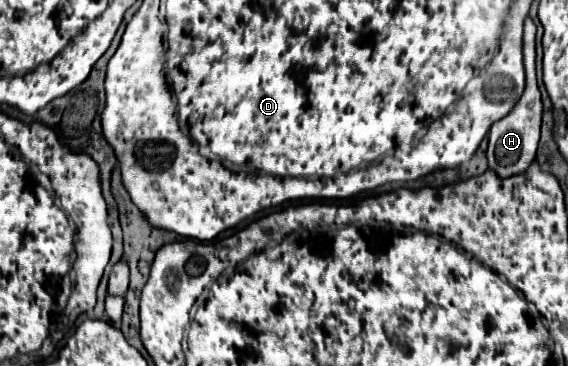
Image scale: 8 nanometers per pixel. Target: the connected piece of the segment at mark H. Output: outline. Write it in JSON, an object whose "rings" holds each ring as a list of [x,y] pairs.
{"rings":[[[528,16],[524,22],[524,68],[526,68],[526,90],[522,94],[522,98],[516,102],[516,108],[512,108],[512,112],[508,112],[508,116],[504,116],[502,120],[498,120],[496,124],[492,124],[490,128],[490,142],[488,142],[488,164],[490,168],[500,176],[500,178],[508,178],[514,174],[522,174],[534,160],[536,156],[536,148],[538,148],[538,140],[540,140],[540,122],[542,122],[542,100],[540,100],[540,90],[536,84],[536,68],[534,68],[534,60],[536,60],[536,50],[534,50],[534,36],[536,36],[536,24],[532,22],[532,18]]]}

